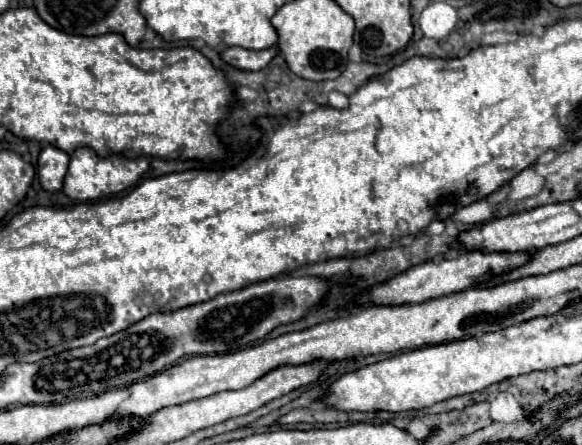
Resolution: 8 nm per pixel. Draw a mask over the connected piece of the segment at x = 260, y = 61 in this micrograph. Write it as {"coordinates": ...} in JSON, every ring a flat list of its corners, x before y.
{"coordinates":[[229,47,223,53,223,59,227,63,231,63,233,67,247,69,247,71,259,71,259,69,267,67,267,63,277,53,279,53,279,47,271,47,271,49,263,49,263,51,251,51,251,49,243,49,243,47]]}

